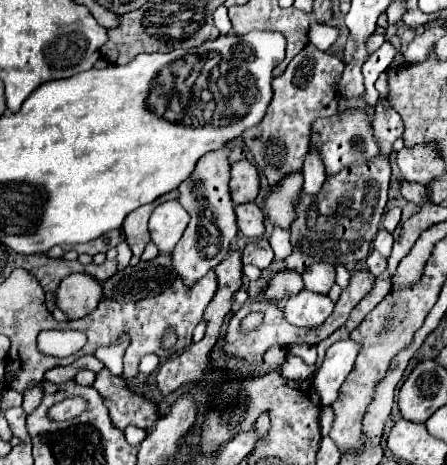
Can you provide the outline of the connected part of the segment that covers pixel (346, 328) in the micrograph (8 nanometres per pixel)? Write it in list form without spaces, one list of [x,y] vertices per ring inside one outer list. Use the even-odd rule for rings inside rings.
[[[380,274],[376,280],[374,280],[374,286],[372,286],[372,290],[354,306],[354,310],[350,312],[350,318],[346,320],[346,324],[344,326],[340,326],[330,338],[326,338],[326,340],[322,340],[316,348],[318,348],[318,360],[316,360],[316,366],[320,366],[320,362],[322,362],[322,358],[324,358],[324,354],[326,354],[326,350],[334,344],[334,342],[338,342],[338,340],[344,340],[344,338],[348,338],[350,336],[350,332],[362,322],[362,318],[390,292],[390,288],[392,288],[392,276],[394,274]]]

